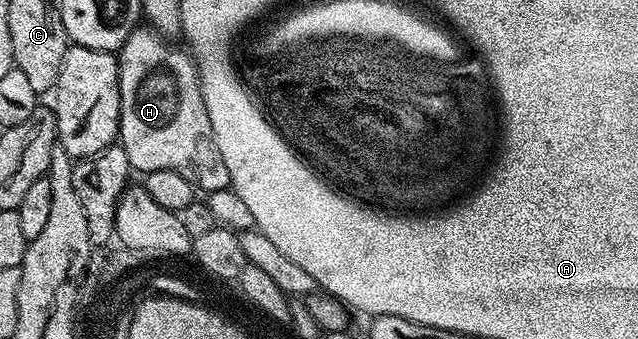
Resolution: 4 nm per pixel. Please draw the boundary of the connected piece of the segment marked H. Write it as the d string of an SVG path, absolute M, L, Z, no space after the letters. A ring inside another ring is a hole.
M139 25L116 52L120 93L120 146L124 153L128 153L128 161L135 172L172 169L172 173L180 173L180 177L184 177L184 181L191 183L199 192L225 191L230 187L228 165L224 165L224 157L220 157L220 149L212 133L212 121L208 121L208 109L204 109L198 68L194 66L193 58L183 48L182 51L167 36L149 26Z

